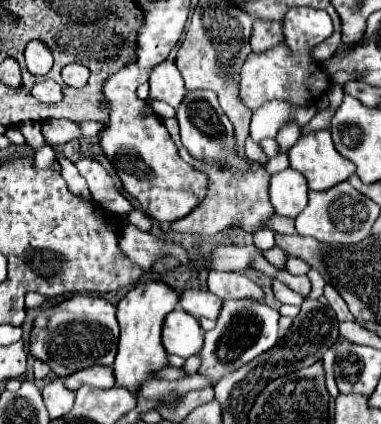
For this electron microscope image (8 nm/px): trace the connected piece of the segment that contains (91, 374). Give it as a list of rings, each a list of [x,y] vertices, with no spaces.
[[[93,365],[89,369],[81,369],[69,377],[63,379],[65,387],[75,391],[81,385],[91,385],[91,387],[99,387],[99,389],[109,389],[115,385],[113,381],[113,369],[111,367],[101,367],[101,365]]]

